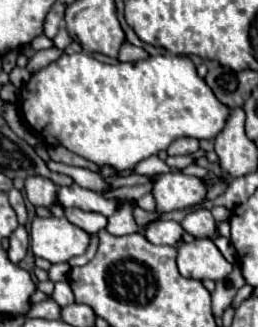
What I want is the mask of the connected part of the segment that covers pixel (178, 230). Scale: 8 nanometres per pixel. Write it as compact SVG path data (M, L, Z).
M154 220L144 226L144 236L152 244L168 244L168 246L178 246L182 240L182 226L174 220Z

